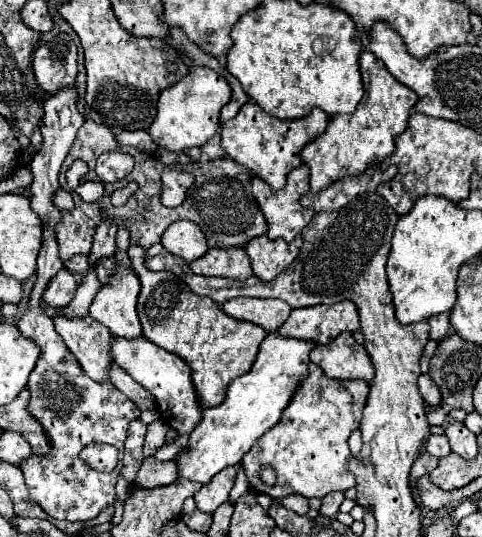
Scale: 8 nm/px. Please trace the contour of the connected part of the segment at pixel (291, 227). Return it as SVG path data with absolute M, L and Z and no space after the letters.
M301 164L301 166L297 166L295 170L291 170L291 174L287 176L287 184L285 184L281 190L277 190L277 192L273 192L273 190L271 190L263 180L259 180L257 176L251 178L251 188L253 188L253 196L255 196L259 208L263 210L263 216L265 216L265 220L267 220L267 226L269 226L267 238L269 238L269 240L283 238L283 240L291 242L291 240L311 222L313 212L307 210L307 208L303 208L303 206L299 204L301 196L305 196L305 194L309 192L309 170L307 170L307 164Z

